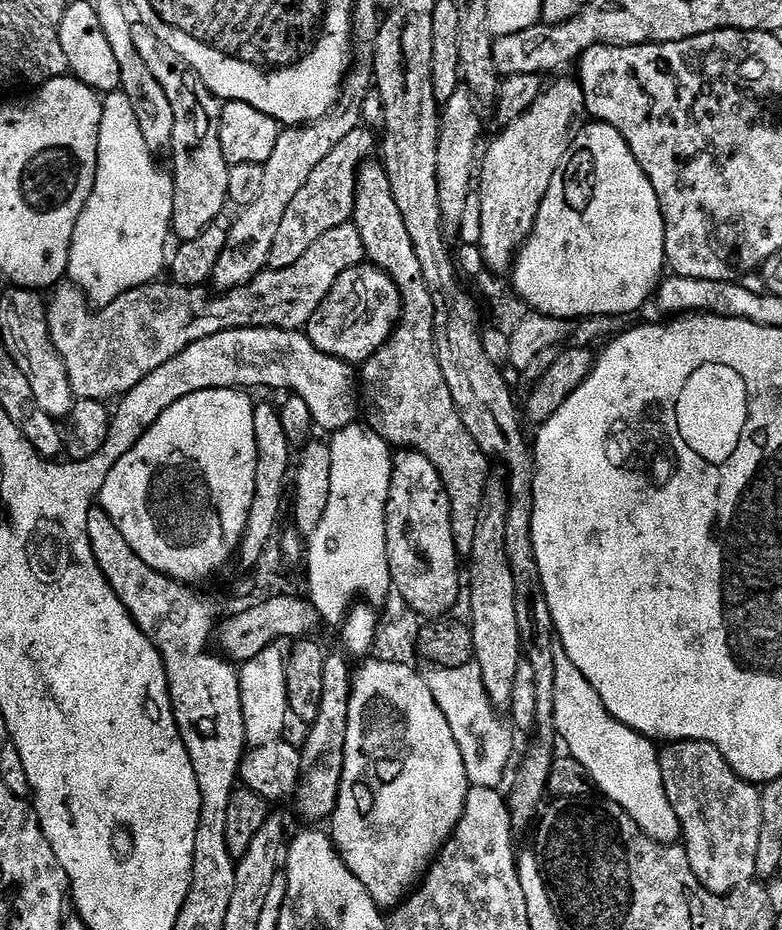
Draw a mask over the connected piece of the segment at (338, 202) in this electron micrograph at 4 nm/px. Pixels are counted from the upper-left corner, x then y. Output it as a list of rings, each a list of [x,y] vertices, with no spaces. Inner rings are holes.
[[[361,126],[346,134],[346,138],[342,138],[342,142],[338,142],[322,162],[318,162],[314,174],[306,178],[306,186],[298,190],[294,202],[290,202],[286,214],[282,214],[282,226],[278,226],[278,234],[274,234],[274,246],[268,259],[273,269],[294,266],[294,262],[298,262],[298,258],[302,258],[302,254],[322,238],[322,234],[351,221],[356,197],[356,172],[375,153],[372,152],[375,148],[377,151],[377,133],[375,136],[367,126]]]

